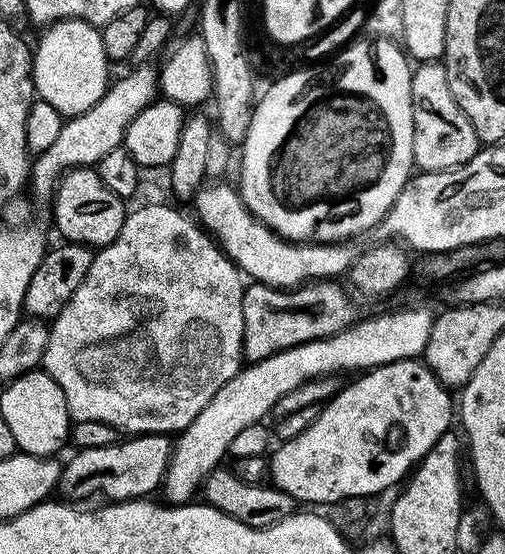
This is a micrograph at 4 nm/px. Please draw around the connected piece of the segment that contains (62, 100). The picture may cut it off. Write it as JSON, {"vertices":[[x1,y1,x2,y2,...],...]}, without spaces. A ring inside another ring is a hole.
{"vertices":[[58,20,57,23,48,25,42,32,45,33,42,34,41,41,35,44,33,54,33,87,36,95,51,106,55,106,55,110,59,110,65,118,91,110,91,106,95,106,95,102,103,98,106,88,111,83,111,75,109,76,111,61,103,50,100,27,88,24,86,20]]}

